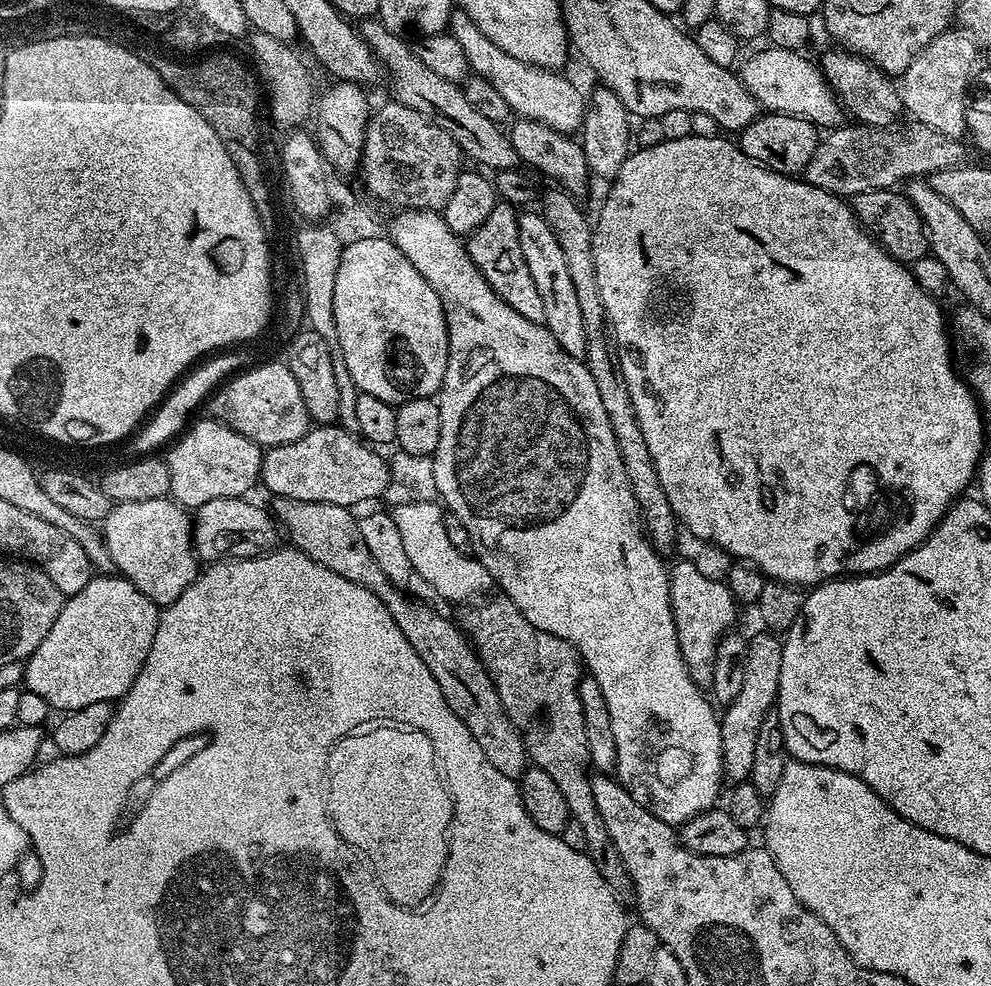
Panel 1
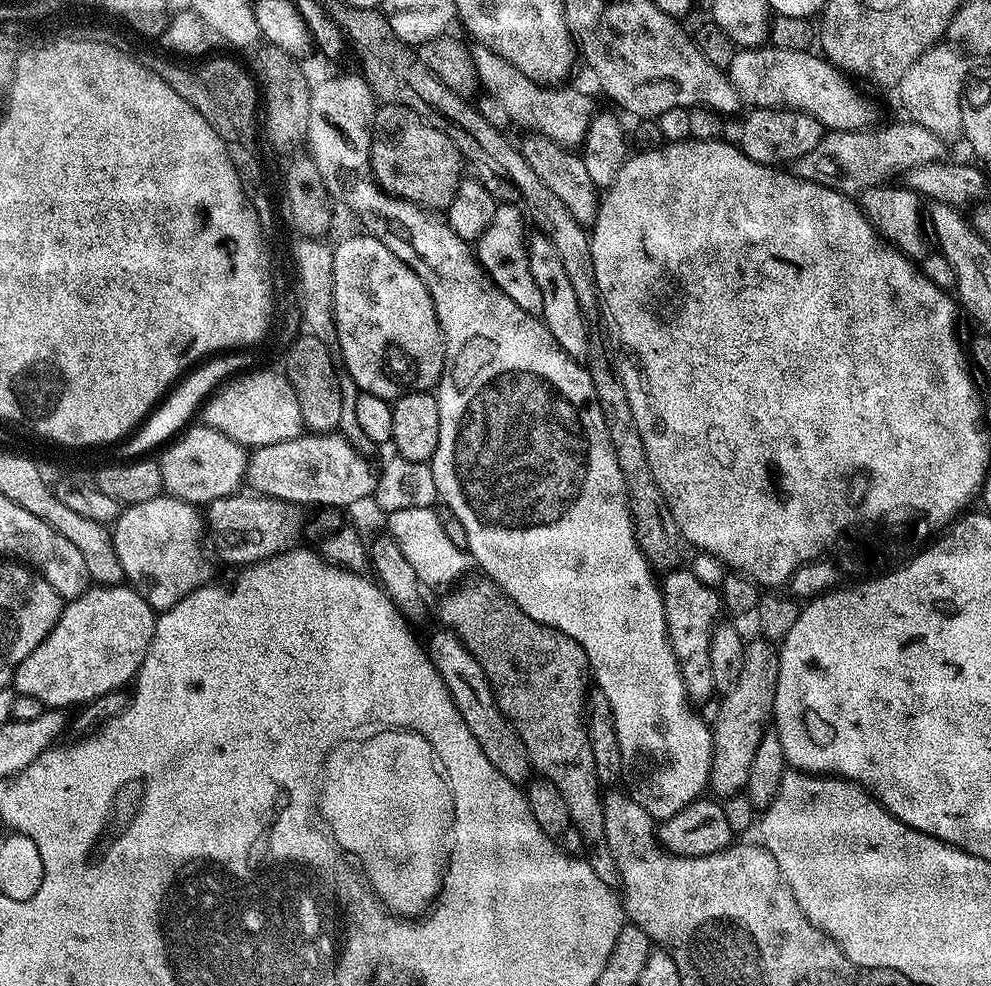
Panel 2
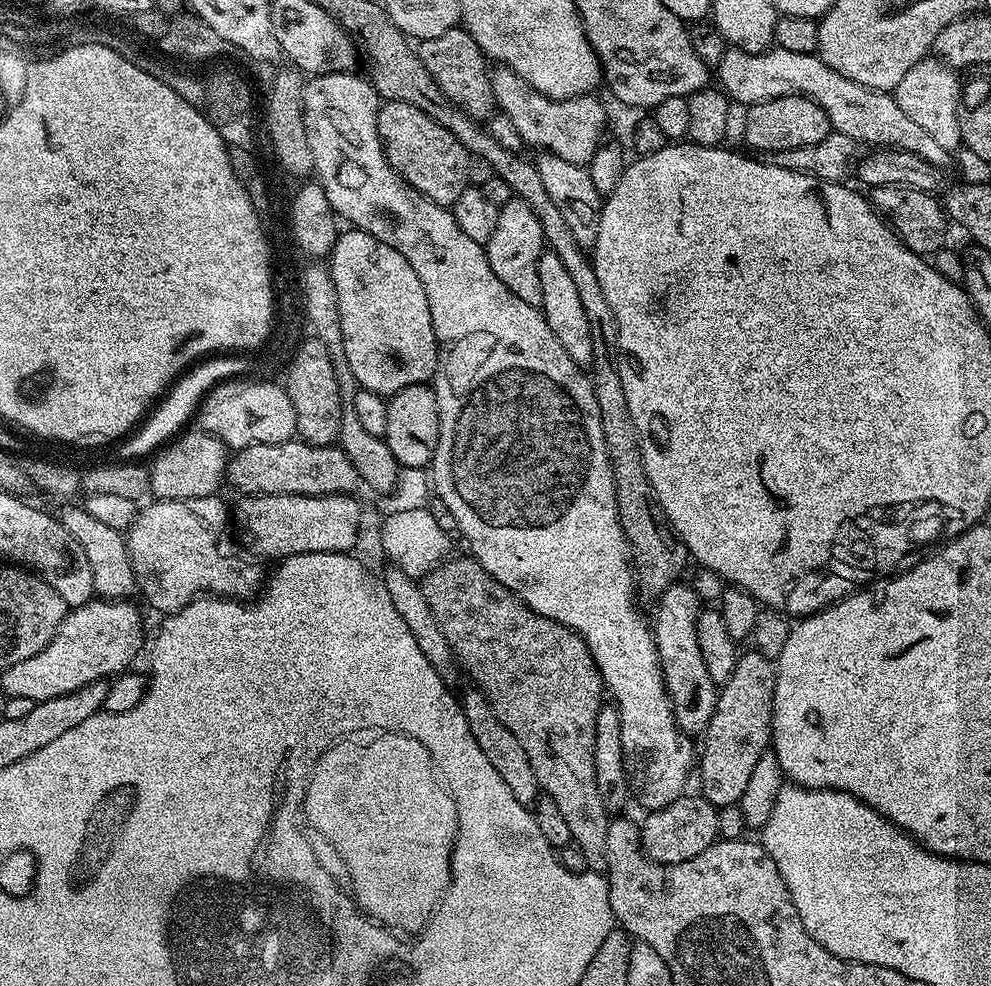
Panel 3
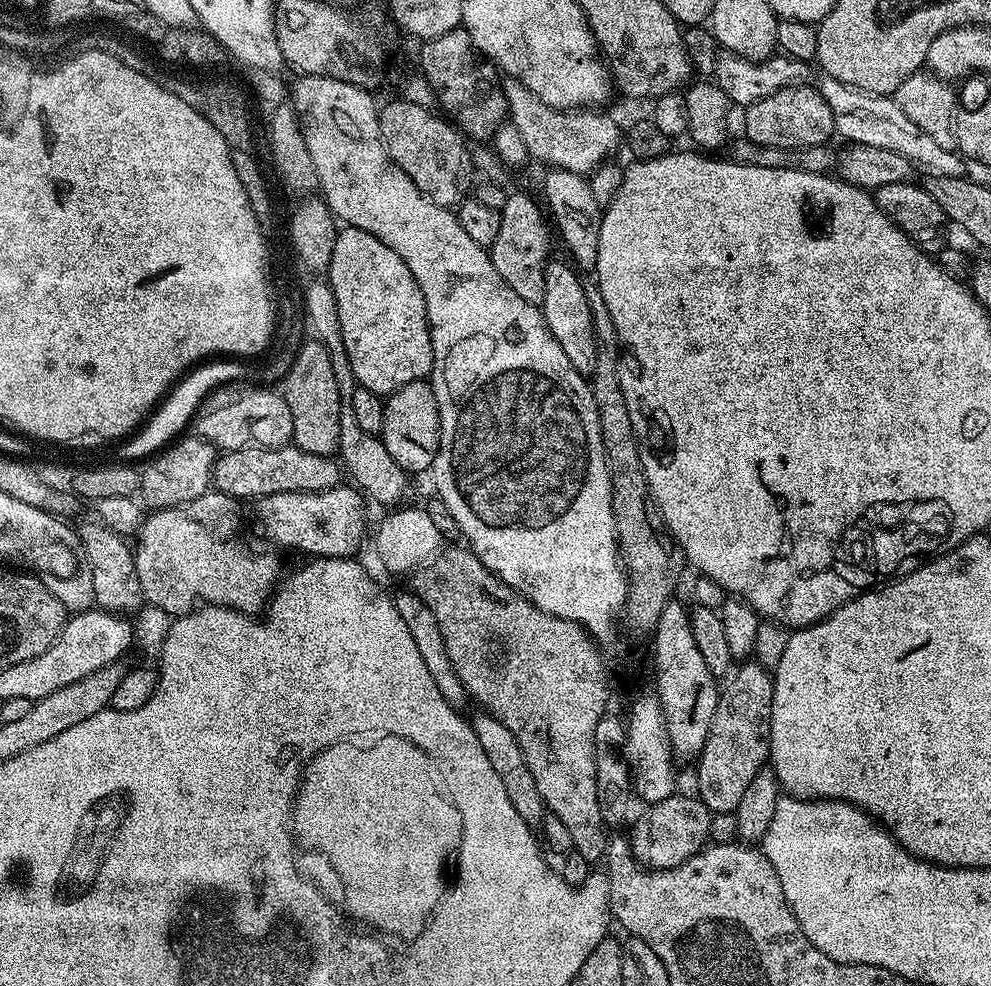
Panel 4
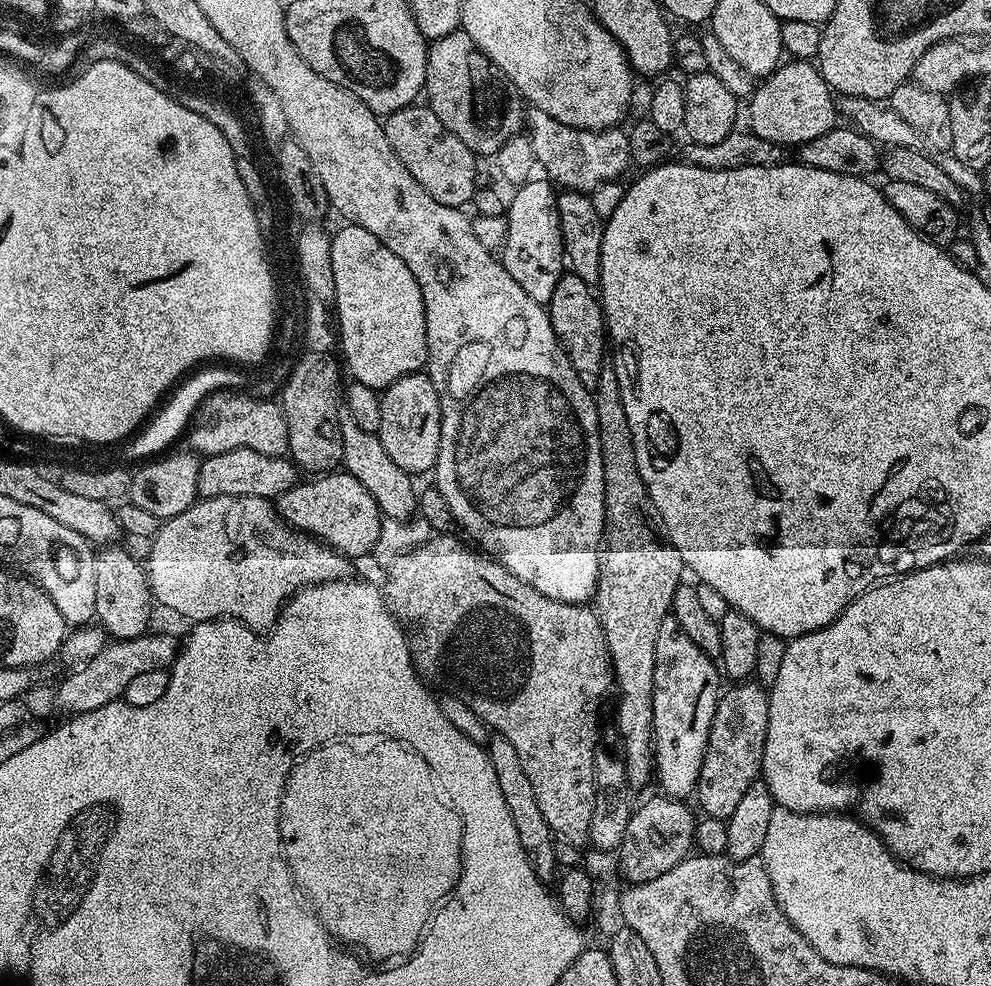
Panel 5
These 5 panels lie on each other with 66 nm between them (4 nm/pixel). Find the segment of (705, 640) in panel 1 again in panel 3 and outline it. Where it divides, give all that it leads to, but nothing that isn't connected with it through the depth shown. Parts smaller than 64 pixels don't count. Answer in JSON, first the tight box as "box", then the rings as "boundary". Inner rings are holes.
{"box":[651,582,718,734],"boundary":[[[677,582],[659,596],[657,604],[660,605],[656,608],[656,620],[654,616],[654,623],[651,625],[652,637],[656,639],[664,688],[668,691],[668,700],[672,703],[676,725],[681,733],[703,734],[714,714],[718,686],[706,671],[706,662],[702,662],[702,650],[698,650],[696,622],[702,611],[702,601],[687,583]]]}

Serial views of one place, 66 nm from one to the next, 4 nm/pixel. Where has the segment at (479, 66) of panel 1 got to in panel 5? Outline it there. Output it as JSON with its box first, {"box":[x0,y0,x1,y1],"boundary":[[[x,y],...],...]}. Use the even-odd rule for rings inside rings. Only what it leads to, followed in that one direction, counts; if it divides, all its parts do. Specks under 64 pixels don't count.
{"box":[526,107,630,194],"boundary":[[[529,107],[526,112],[526,132],[532,142],[532,149],[536,155],[536,163],[542,169],[543,175],[553,185],[569,192],[583,192],[590,194],[598,186],[611,180],[620,180],[623,172],[630,168],[628,155],[628,132],[619,127],[597,130],[594,128],[575,128],[558,122],[558,118],[550,118],[550,114],[542,114],[542,110]]]}

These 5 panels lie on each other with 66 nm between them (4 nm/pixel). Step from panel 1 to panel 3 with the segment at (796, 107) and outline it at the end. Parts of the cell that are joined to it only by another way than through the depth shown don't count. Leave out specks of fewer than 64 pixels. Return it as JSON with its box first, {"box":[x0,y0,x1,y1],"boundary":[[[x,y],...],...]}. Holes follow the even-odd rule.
{"box":[714,46,954,170],"boundary":[[[775,46],[766,52],[744,52],[741,48],[729,47],[722,54],[722,62],[714,69],[714,76],[715,79],[716,76],[720,79],[719,87],[729,101],[736,103],[737,100],[738,103],[744,104],[743,106],[760,104],[764,100],[783,96],[809,96],[818,106],[822,106],[822,110],[830,118],[833,129],[846,134],[855,140],[857,145],[876,144],[872,146],[891,146],[902,152],[914,152],[941,170],[947,169],[947,164],[954,159],[953,153],[948,152],[946,146],[941,146],[931,134],[926,134],[926,130],[922,130],[918,122],[902,114],[902,106],[898,106],[895,95],[880,92],[877,88],[867,88],[858,82],[850,82],[850,78],[842,78],[842,74],[830,70],[830,66],[826,66],[826,62],[822,62],[819,55],[794,54],[791,50],[782,50]]]}

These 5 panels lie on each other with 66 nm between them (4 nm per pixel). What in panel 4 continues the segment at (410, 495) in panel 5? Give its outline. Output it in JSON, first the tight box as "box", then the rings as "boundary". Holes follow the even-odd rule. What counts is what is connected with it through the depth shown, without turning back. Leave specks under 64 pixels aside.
{"box":[310,288,409,506],"boundary":[[[314,288],[310,292],[310,310],[312,310],[312,318],[322,334],[324,344],[330,354],[330,362],[333,367],[334,378],[337,379],[337,387],[339,392],[339,436],[340,450],[338,453],[339,463],[342,465],[343,471],[352,475],[351,483],[369,501],[372,500],[376,504],[392,504],[390,506],[399,505],[400,499],[404,496],[404,491],[408,488],[409,473],[405,472],[402,466],[398,466],[398,462],[394,462],[394,458],[390,458],[390,450],[386,450],[383,439],[377,433],[362,430],[362,426],[358,426],[358,422],[354,418],[354,406],[351,406],[354,390],[357,382],[356,376],[353,374],[353,367],[350,366],[349,355],[346,354],[345,343],[342,341],[341,323],[338,321],[337,302],[333,296],[332,290],[324,290],[324,288]]]}

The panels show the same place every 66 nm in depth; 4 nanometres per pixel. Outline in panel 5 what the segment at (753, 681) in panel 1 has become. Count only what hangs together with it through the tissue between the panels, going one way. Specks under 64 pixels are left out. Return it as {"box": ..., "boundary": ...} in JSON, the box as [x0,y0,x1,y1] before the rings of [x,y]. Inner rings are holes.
{"box":[694,682,769,822],"boundary":[[[736,682],[731,687],[716,703],[694,793],[695,799],[700,799],[699,811],[704,811],[705,817],[725,822],[734,814],[746,790],[761,779],[768,729],[769,689],[757,682]]]}

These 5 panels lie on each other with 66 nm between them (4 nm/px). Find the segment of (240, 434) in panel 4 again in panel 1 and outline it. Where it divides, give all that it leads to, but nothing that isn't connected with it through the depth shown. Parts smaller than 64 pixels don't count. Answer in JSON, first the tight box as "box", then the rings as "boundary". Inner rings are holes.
{"box":[212,367,310,446],"boundary":[[[280,367],[260,369],[229,385],[229,389],[216,396],[212,416],[261,446],[298,442],[298,438],[310,431],[308,414],[301,404],[296,384],[292,376]]]}

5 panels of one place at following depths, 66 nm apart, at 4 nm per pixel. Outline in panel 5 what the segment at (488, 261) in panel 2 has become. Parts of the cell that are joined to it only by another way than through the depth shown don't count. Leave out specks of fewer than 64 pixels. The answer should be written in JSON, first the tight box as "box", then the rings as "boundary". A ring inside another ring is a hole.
{"box":[498,178,566,306],"boundary":[[[544,178],[530,179],[513,192],[516,193],[512,200],[510,196],[506,204],[506,242],[498,253],[498,259],[506,274],[510,274],[510,278],[514,278],[514,282],[518,282],[518,286],[534,298],[534,302],[546,306],[554,294],[554,286],[558,286],[560,277],[566,272],[562,226],[556,201],[558,192]]]}

